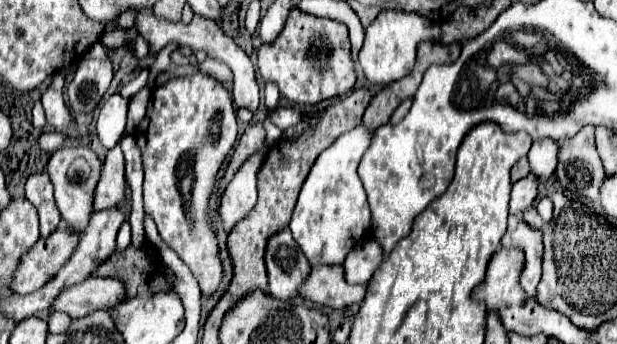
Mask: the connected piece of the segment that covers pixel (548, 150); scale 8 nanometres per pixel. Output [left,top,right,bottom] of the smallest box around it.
[528,138,558,180]

